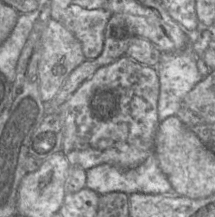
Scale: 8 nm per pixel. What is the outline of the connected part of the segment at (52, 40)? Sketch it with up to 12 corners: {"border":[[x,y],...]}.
{"border":[[53,19],[40,41],[42,101],[57,95],[86,58],[78,39]]}

